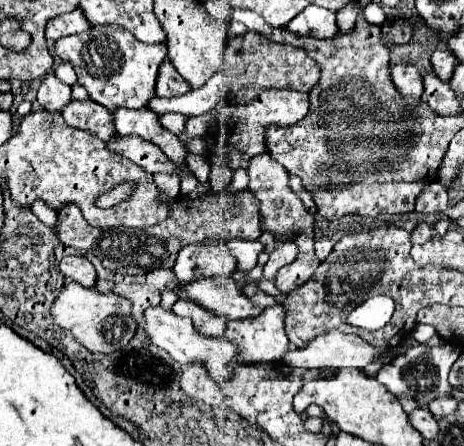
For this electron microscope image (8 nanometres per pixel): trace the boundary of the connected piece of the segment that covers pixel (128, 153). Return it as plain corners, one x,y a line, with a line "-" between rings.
132,134
132,136
116,136
106,144
108,150
130,158
134,164
138,164
140,168
144,168
150,174
156,172
176,172
176,166
172,166
172,162
168,162
166,154
152,142

